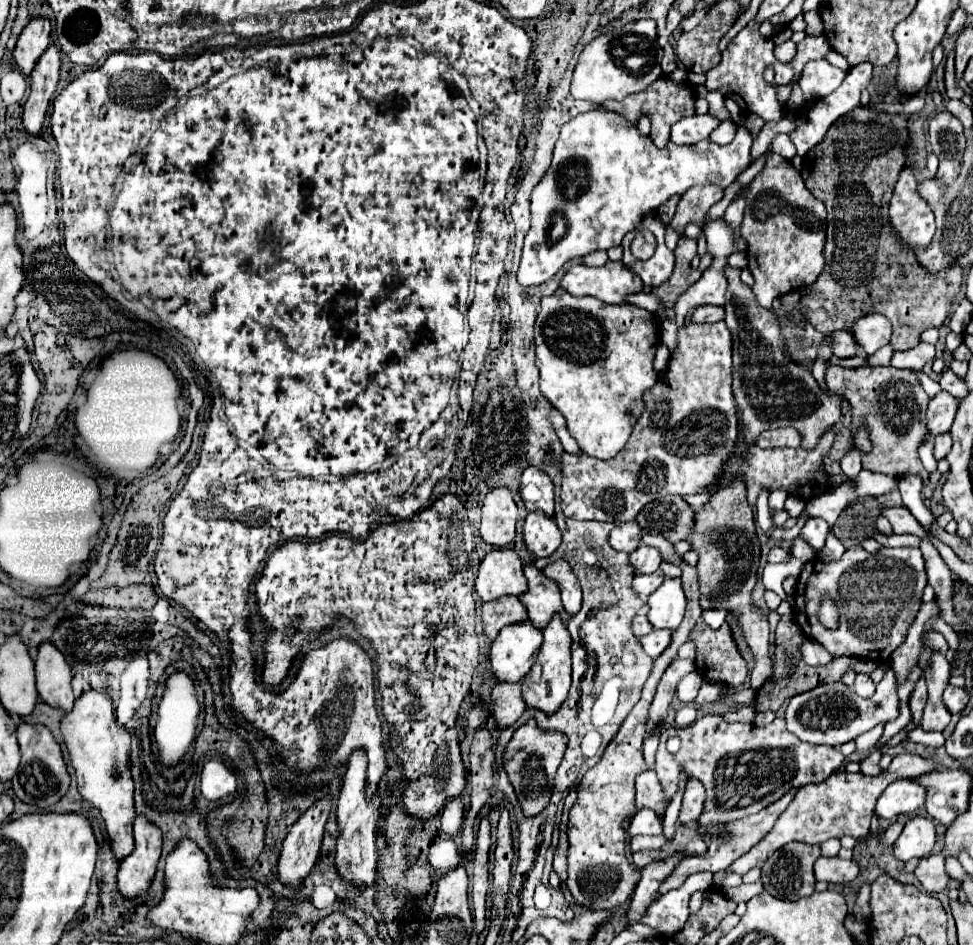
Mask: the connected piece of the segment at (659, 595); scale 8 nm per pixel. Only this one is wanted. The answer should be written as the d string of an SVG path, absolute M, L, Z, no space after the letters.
M668 577L648 597L648 619L654 629L676 629L686 611L686 595L680 577Z

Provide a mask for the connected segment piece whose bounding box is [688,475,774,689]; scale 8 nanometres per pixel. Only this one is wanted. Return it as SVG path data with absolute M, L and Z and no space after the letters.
M736 475L728 485L720 487L716 495L712 495L710 503L704 505L696 513L696 529L688 537L694 551L698 551L698 579L700 579L700 605L704 609L728 609L738 613L742 619L742 631L746 641L756 657L756 665L752 669L752 687L760 687L768 675L774 671L774 663L768 657L768 621L760 613L760 619L752 619L754 605L750 593L756 585L756 571L760 563L760 543L754 531L754 509L746 499L746 483L744 475Z

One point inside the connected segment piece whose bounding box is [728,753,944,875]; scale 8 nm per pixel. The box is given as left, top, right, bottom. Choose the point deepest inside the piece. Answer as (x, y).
(842, 805)

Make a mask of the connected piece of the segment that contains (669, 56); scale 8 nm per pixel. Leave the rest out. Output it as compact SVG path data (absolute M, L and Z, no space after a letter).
M664 45L664 57L662 57L662 69L664 73L670 73L674 71L678 65L676 65L676 55L674 55L674 49L670 45Z

